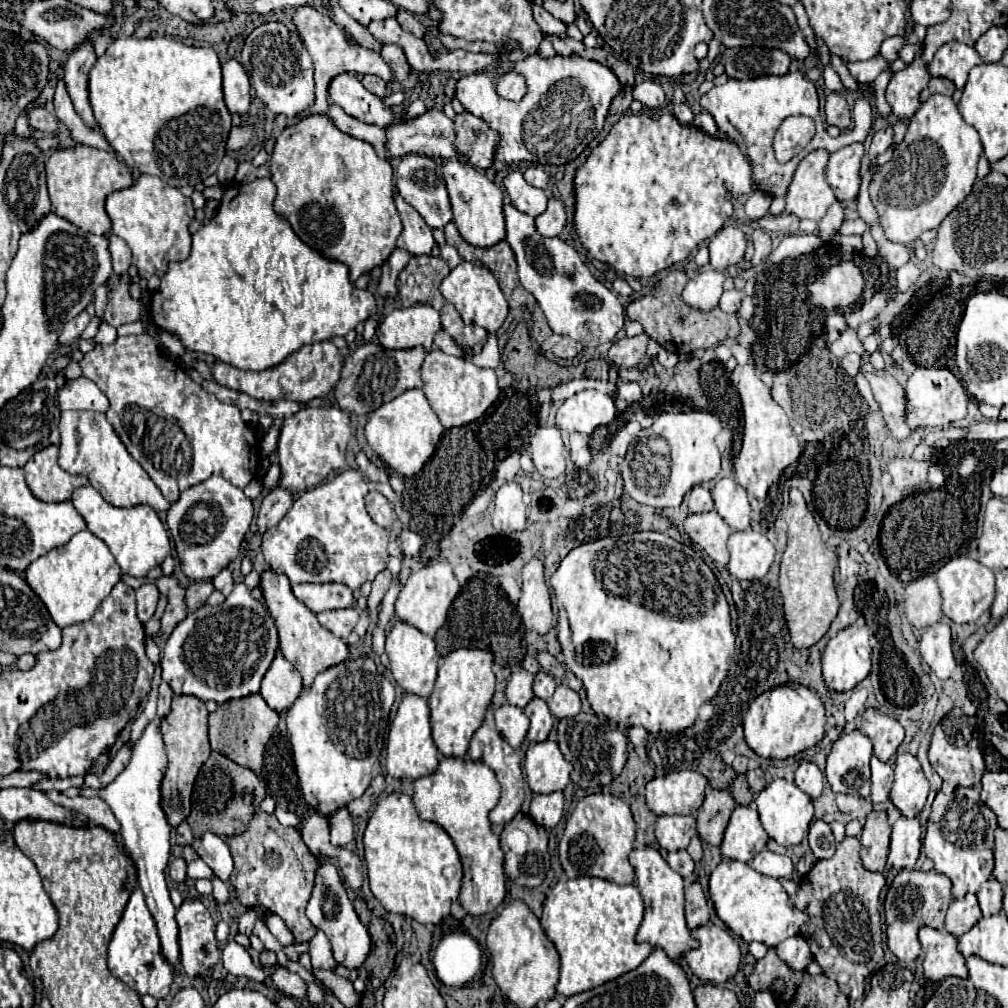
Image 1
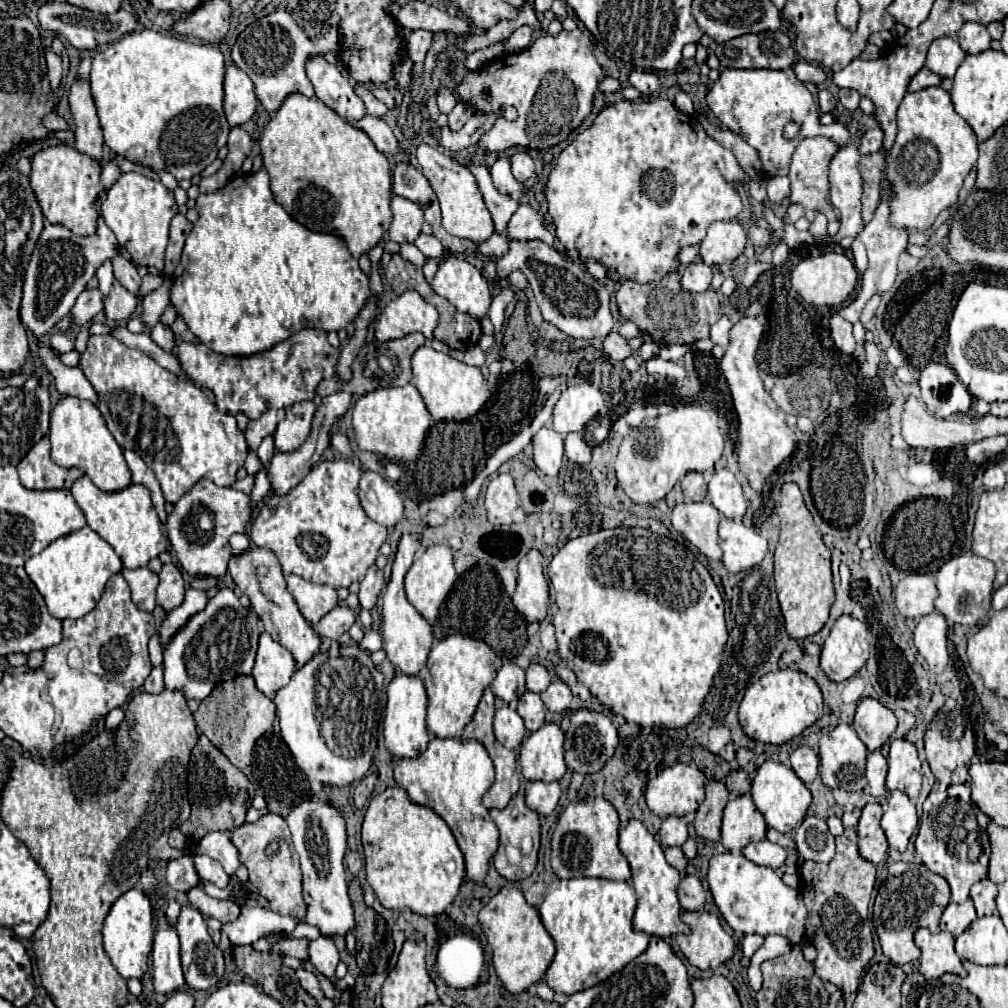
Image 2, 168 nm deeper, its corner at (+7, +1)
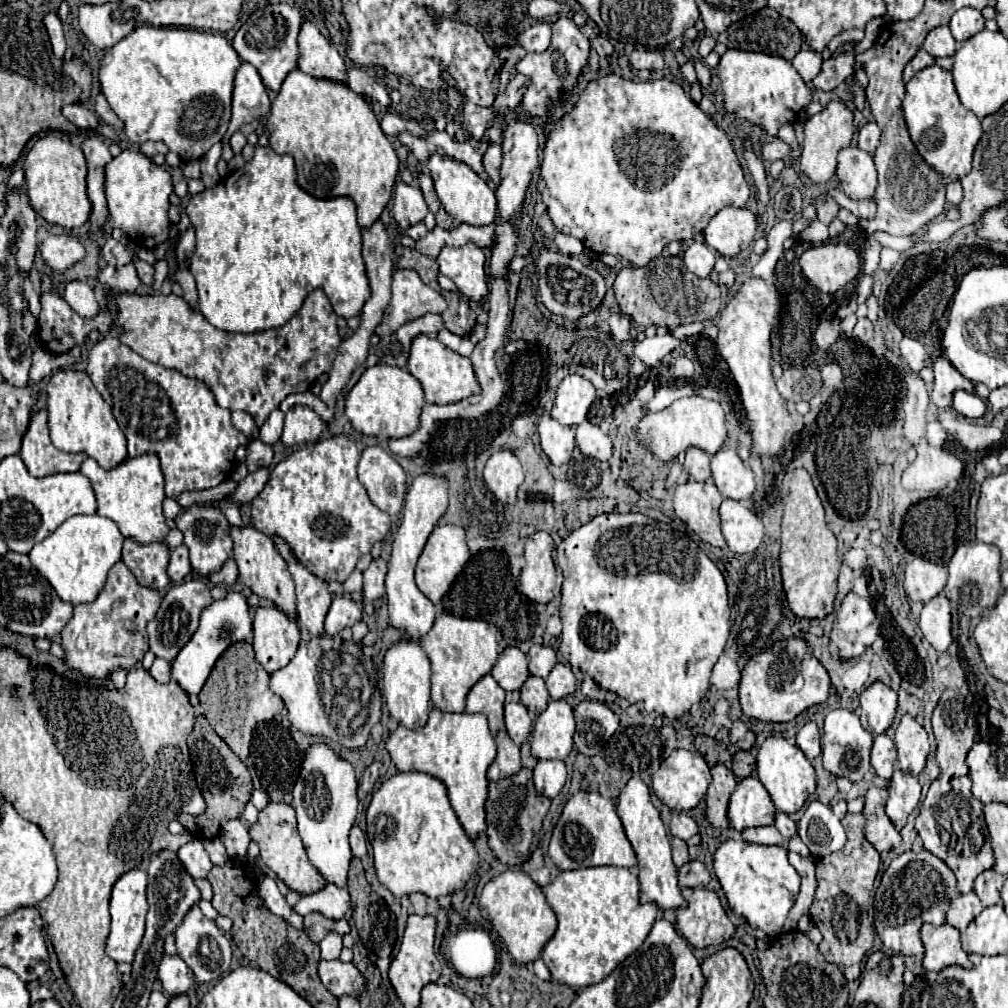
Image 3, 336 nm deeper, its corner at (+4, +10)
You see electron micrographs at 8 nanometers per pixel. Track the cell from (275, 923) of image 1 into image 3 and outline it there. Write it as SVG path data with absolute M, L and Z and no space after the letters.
M207 839L205 841L205 849L207 849L209 859L211 859L213 865L223 867L227 863L229 857L227 857L227 851L225 851L225 847L223 847L223 843L219 839Z

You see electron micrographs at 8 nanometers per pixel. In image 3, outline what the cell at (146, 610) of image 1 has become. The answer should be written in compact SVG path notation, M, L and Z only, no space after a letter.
M125 539L123 543L123 563L137 577L143 587L151 587L163 591L169 585L167 563L169 551L163 543L153 545L137 545L135 541Z

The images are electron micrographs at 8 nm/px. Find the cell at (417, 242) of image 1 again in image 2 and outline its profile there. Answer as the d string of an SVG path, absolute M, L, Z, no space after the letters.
M392 196L392 224L388 228L388 238L394 242L414 242L424 224L422 208L402 196Z

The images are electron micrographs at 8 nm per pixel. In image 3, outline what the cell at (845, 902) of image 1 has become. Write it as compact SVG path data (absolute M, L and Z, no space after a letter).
M847 813L841 819L845 833L847 833L847 843L843 849L837 853L831 853L829 857L817 859L817 889L815 889L815 899L811 903L811 921L819 931L823 933L823 941L819 943L819 951L823 953L825 961L835 963L845 979L849 983L857 981L861 975L861 963L867 951L873 947L873 883L879 871L879 853L865 841L863 827L865 827L865 817L861 813L851 815Z

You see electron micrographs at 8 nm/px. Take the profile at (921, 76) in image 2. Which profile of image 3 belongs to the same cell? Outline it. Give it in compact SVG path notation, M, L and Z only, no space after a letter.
M919 49L919 53L913 57L913 61L909 61L909 65L905 67L903 79L909 81L917 71L921 71L921 69L925 69L925 67L931 67L933 63L935 63L935 59L933 59L929 53L925 53L925 49Z

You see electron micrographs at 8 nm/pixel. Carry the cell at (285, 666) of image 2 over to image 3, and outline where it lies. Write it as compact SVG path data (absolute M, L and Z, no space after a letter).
M259 607L253 617L253 649L267 673L285 667L297 653L299 629L277 607Z

